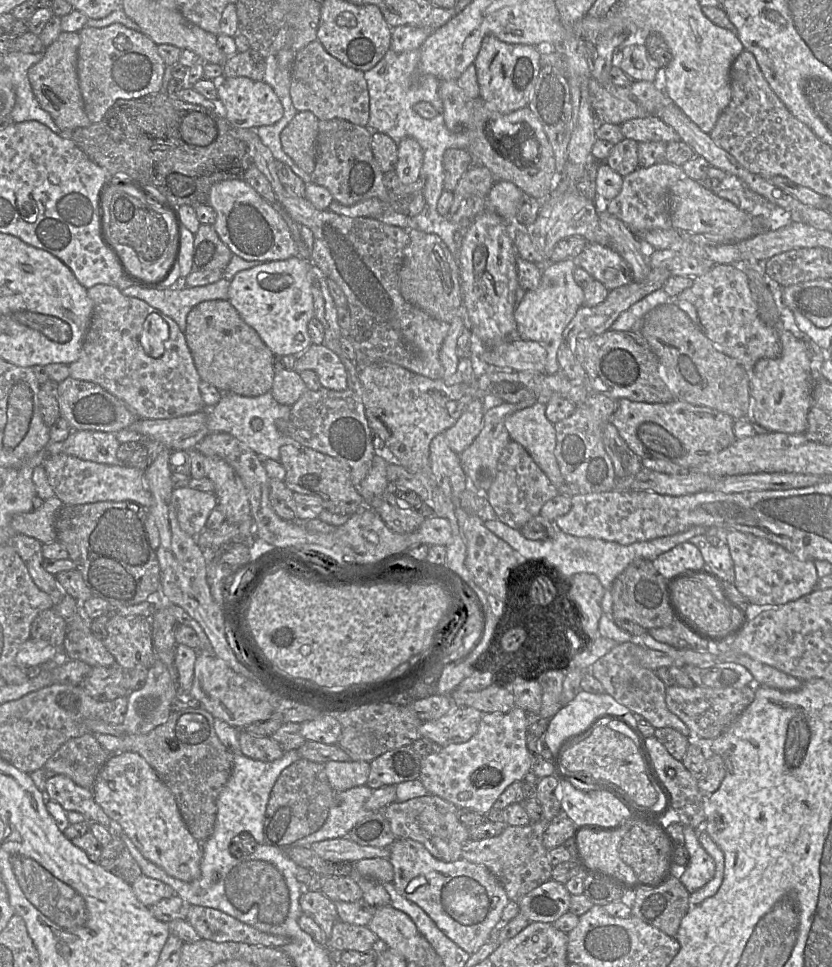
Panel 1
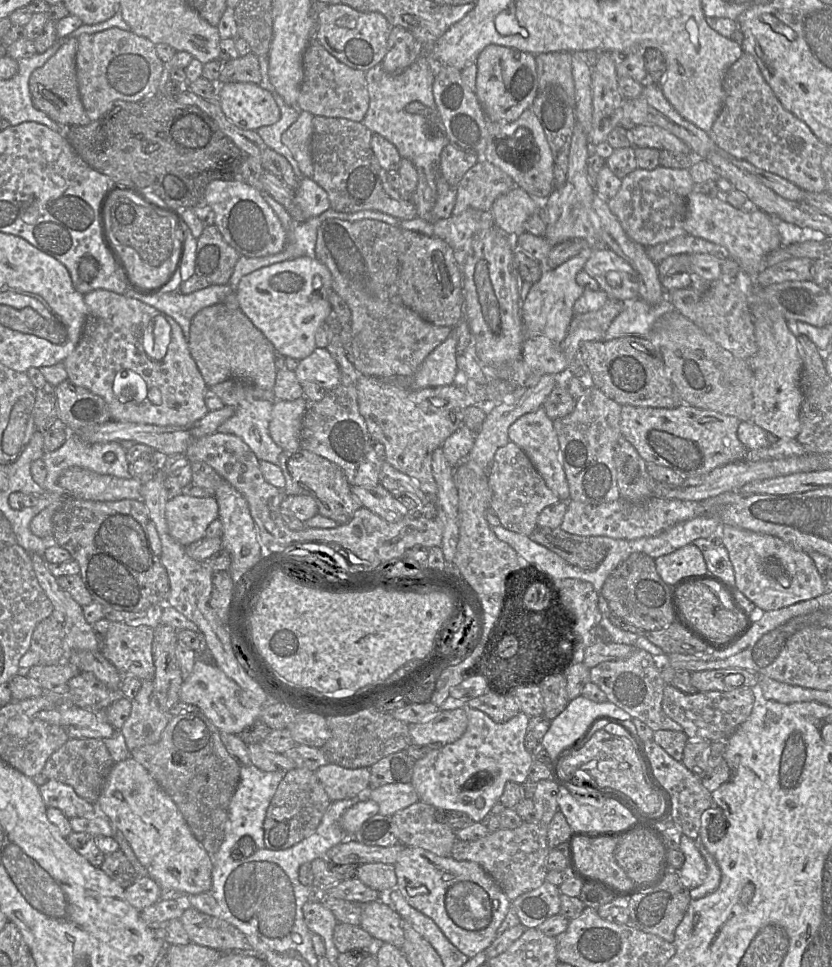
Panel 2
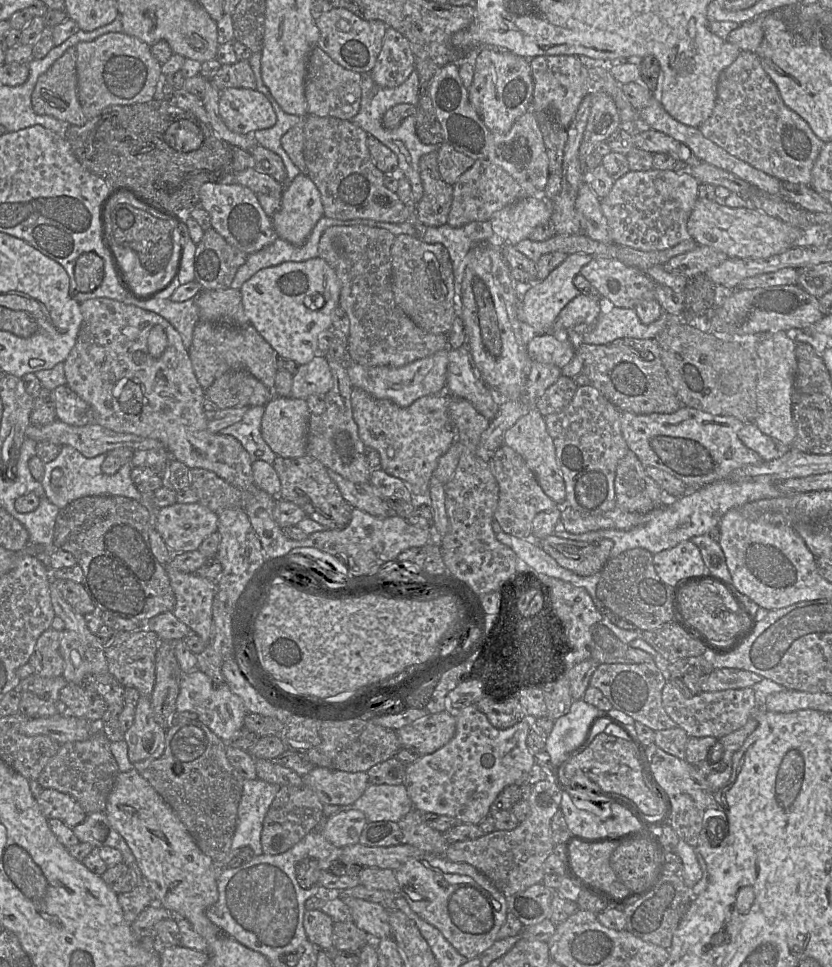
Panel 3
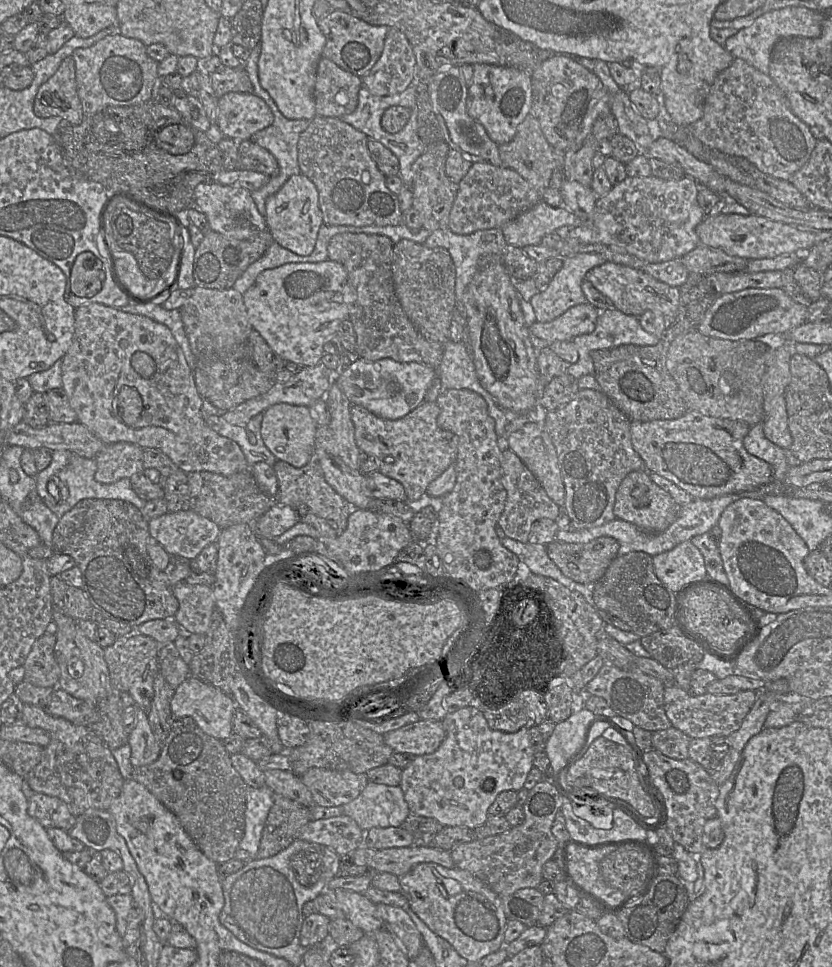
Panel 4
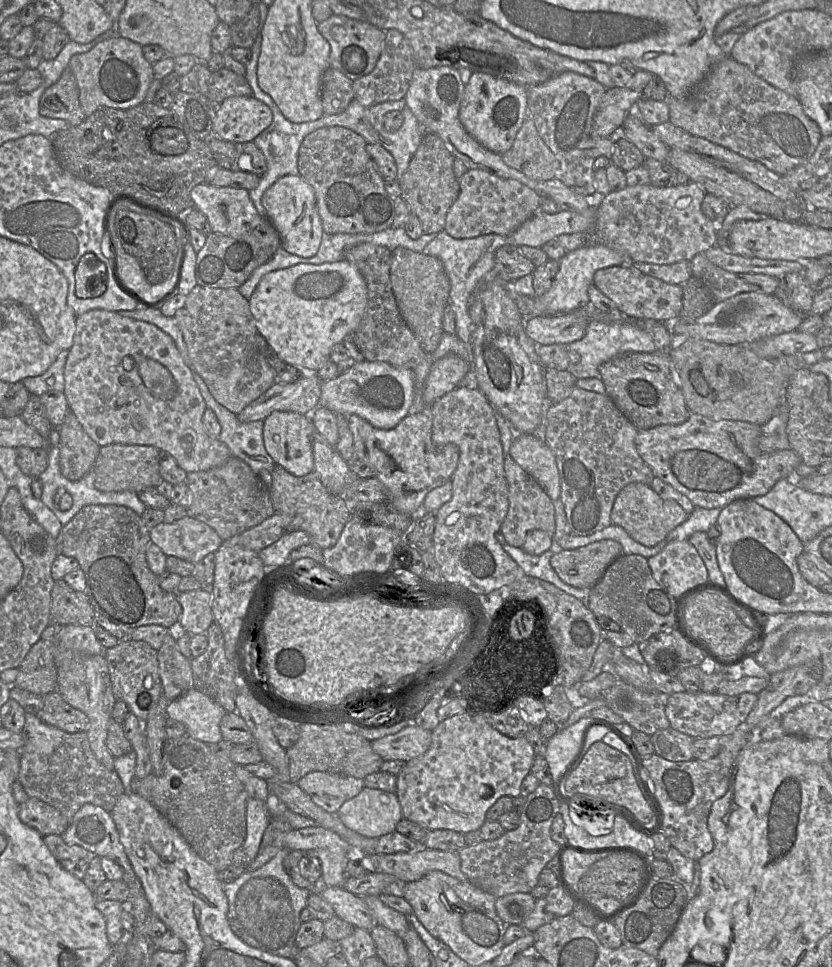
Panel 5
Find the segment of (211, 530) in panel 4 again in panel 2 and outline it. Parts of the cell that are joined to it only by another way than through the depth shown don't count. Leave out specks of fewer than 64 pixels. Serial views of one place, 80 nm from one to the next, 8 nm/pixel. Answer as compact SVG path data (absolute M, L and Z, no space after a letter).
M180 494L166 504L165 515L170 535L187 547L205 537L209 524L218 518L215 496L193 497Z

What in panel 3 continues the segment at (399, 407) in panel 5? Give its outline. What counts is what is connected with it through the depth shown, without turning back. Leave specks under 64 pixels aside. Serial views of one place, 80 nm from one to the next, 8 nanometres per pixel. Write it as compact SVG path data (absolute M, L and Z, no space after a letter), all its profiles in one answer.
M449 349L440 350L402 367L369 367L355 363L346 366L346 369L354 388L362 389L374 398L387 399L400 407L408 407L421 397L446 392L448 351Z

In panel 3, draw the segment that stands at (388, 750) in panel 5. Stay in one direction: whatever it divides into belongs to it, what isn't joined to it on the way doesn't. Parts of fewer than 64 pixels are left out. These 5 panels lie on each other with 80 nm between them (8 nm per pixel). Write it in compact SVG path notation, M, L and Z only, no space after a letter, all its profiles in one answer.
M443 711L429 714L396 732L401 748L415 748L421 755L427 755L446 745L455 731L455 714Z

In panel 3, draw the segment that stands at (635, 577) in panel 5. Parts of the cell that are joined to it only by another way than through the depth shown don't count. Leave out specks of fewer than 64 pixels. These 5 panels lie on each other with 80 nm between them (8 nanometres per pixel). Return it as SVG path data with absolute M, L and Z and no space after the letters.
M643 548L630 549L614 559L609 559L601 571L601 579L596 588L596 595L605 607L642 631L656 630L673 620L672 587L660 579L654 568L653 555Z

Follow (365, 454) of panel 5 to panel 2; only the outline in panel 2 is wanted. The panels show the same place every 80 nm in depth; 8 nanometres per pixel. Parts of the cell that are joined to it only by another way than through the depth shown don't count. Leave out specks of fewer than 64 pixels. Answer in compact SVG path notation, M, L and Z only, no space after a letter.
M360 375L358 406L370 437L385 448L385 461L416 479L421 490L436 505L437 484L432 473L434 450L463 424L468 407L486 400L505 401L519 387L515 382L495 378L484 384L468 379L465 384L410 390L382 378Z

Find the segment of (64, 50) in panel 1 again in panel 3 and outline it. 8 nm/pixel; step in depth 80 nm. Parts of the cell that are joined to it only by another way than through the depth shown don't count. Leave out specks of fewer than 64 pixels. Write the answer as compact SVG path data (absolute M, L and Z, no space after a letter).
M73 46L39 76L31 95L32 108L35 113L52 116L66 125L82 126L85 124L87 119L78 99L76 61L77 50Z

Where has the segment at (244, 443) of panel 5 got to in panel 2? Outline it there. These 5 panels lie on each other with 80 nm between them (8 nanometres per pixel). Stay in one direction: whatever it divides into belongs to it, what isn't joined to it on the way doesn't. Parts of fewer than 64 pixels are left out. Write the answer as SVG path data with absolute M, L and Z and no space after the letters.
M266 400L242 401L235 413L218 427L217 432L239 437L258 460L278 465L283 450L269 434L273 403Z

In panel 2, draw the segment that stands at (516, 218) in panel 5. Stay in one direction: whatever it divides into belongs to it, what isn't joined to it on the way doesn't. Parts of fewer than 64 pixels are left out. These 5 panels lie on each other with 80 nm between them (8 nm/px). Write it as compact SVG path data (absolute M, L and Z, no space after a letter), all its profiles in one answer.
M480 159L456 187L452 215L459 215L469 208L490 211L496 199L513 187L518 186L507 174L485 159Z

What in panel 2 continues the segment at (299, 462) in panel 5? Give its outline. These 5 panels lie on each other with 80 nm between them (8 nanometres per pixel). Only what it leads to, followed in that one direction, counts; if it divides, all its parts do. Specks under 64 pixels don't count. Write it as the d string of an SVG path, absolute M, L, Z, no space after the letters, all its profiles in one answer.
M276 400L273 403L269 434L283 451L296 452L300 447L300 431L307 400Z

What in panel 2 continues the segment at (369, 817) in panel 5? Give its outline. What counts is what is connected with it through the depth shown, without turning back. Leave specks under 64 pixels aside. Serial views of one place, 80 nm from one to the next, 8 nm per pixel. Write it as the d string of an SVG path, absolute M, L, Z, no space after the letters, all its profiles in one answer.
M391 783L375 789L368 787L364 796L375 801L379 805L379 813L387 816L419 801L418 793L411 783Z

